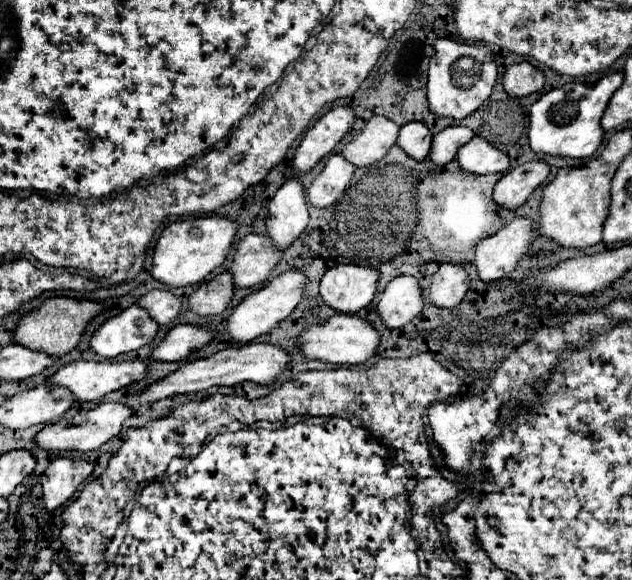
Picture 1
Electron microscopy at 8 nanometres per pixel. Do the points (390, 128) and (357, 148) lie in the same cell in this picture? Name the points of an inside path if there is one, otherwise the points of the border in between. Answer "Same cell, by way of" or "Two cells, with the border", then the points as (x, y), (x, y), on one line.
Same cell, by way of (375, 140)

